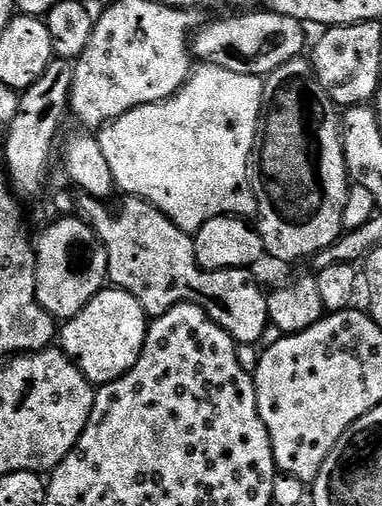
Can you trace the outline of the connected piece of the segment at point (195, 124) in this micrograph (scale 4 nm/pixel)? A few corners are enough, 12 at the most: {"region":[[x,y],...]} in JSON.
{"region":[[203,64],[98,131],[177,228],[254,215],[263,78]]}

